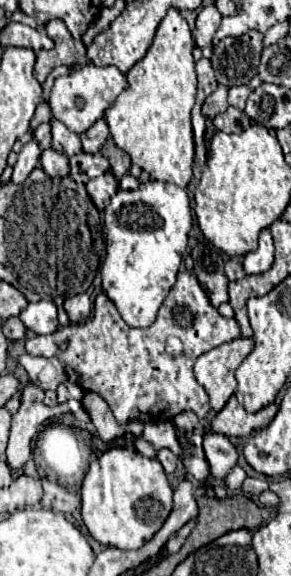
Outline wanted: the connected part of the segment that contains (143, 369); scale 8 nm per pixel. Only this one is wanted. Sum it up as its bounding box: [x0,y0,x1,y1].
[25,271,239,423]

